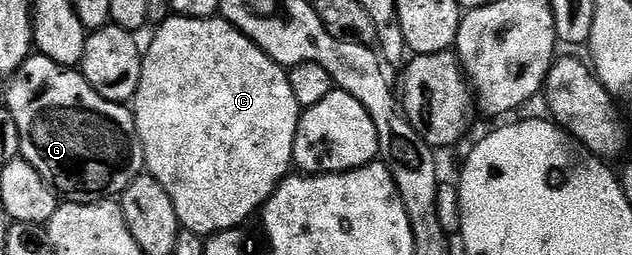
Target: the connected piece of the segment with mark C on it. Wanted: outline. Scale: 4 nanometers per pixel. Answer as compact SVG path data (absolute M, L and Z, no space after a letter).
M170 17L156 28L157 36L150 41L141 60L141 80L139 89L131 101L133 120L139 133L139 141L145 150L145 171L152 175L163 189L167 189L167 197L171 197L171 205L175 205L177 222L182 228L196 235L208 237L218 235L221 231L240 228L253 214L260 212L265 202L273 196L282 179L290 174L293 162L293 146L297 136L297 126L301 120L303 108L297 103L292 93L290 72L270 57L262 47L253 42L238 27L233 26L224 17L206 19L190 19Z

